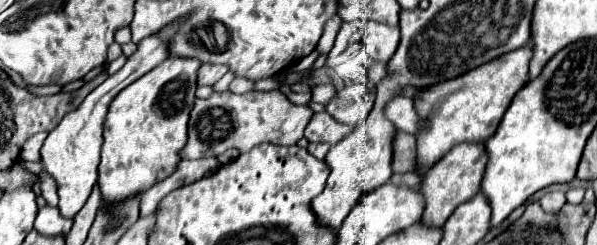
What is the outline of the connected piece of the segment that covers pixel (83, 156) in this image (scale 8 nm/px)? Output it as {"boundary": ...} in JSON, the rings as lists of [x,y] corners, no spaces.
{"boundary":[[[177,23],[171,27],[165,27],[159,33],[159,37],[143,39],[139,43],[137,51],[127,59],[125,67],[119,69],[115,75],[107,77],[107,81],[103,81],[97,89],[93,89],[93,93],[85,97],[85,101],[79,105],[79,109],[75,109],[75,113],[67,113],[67,117],[63,117],[61,125],[49,133],[49,137],[45,139],[45,143],[41,147],[41,161],[21,162],[28,171],[35,174],[45,169],[57,181],[59,211],[63,217],[75,217],[75,213],[89,199],[93,185],[97,183],[97,165],[99,165],[99,153],[101,153],[101,143],[103,143],[103,121],[105,121],[109,103],[113,101],[113,97],[119,91],[123,91],[127,85],[131,85],[133,81],[143,77],[147,71],[151,71],[153,67],[163,63],[163,59],[167,59],[167,41],[169,41],[171,33],[175,33],[175,29],[177,29]]]}

